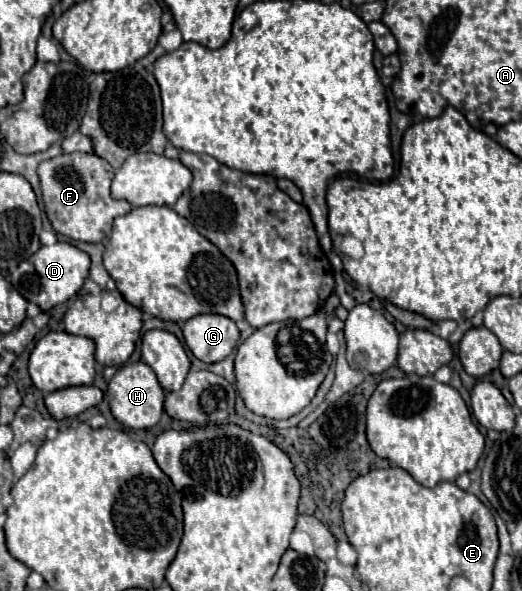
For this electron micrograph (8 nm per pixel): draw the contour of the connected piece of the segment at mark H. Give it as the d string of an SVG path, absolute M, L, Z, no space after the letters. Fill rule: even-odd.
M136 362L136 364L124 364L118 368L118 372L112 376L112 380L108 382L108 390L106 390L108 402L110 402L110 412L112 416L124 424L126 428L152 428L158 424L162 412L164 412L164 390L156 378L156 374L152 372L152 368L144 362Z

